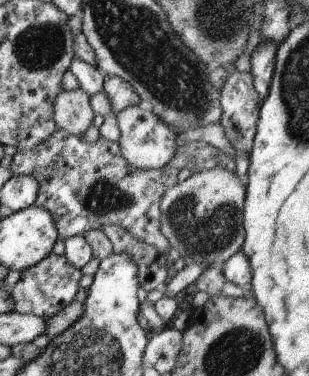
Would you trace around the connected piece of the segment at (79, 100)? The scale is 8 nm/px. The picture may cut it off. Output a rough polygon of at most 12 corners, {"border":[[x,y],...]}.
{"border":[[77,87],[54,98],[52,121],[81,136],[92,125],[89,95]]}

